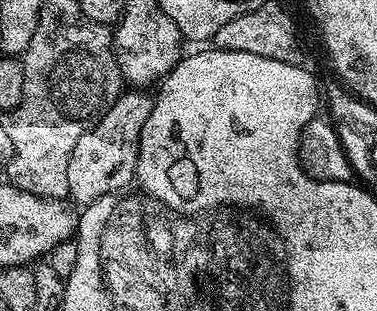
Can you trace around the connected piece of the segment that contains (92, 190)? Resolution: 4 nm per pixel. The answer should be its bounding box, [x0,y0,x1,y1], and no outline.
[68,91,154,207]

